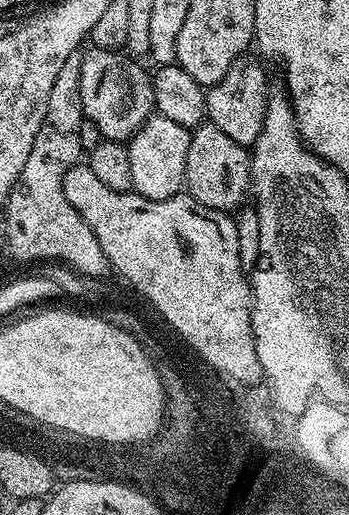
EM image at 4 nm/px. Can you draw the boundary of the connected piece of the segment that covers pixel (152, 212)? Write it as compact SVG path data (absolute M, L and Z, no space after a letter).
M84 162L75 164L75 166L72 167L72 169L70 169L66 175L64 175L64 193L66 194L66 202L70 202L70 206L74 206L74 210L78 210L78 214L82 214L82 218L85 222L88 223L88 225L90 226L90 230L94 230L94 234L98 238L98 246L102 246L102 250L106 254L109 265L111 265L111 267L115 269L116 272L120 270L122 270L123 272L127 272L128 276L132 277L132 280L136 281L136 284L138 284L140 288L144 290L144 292L147 292L148 296L151 296L152 300L156 301L156 304L160 305L160 308L163 309L165 316L168 316L168 318L172 320L174 324L176 324L176 327L180 328L180 330L184 332L184 336L187 336L188 340L190 340L192 344L195 344L196 348L198 348L200 352L204 354L204 356L207 356L208 360L212 360L212 363L216 364L217 367L223 368L223 373L225 376L227 376L227 379L229 381L234 382L234 380L237 380L237 382L240 384L256 384L258 382L261 383L261 381L264 380L262 362L258 362L258 350L256 349L256 343L254 342L254 334L252 333L252 290L250 287L250 280L249 277L246 275L246 268L244 272L243 262L240 261L240 232L238 229L236 229L236 224L234 221L232 221L233 217L229 215L229 213L219 212L218 210L214 210L210 206L202 206L202 202L198 202L195 198L187 194L171 196L170 198L166 198L165 200L151 200L150 198L142 198L137 192L134 191L119 192L118 190L110 190L110 186L104 185L102 181L100 181L100 179L95 176L94 170L90 170L87 163Z

